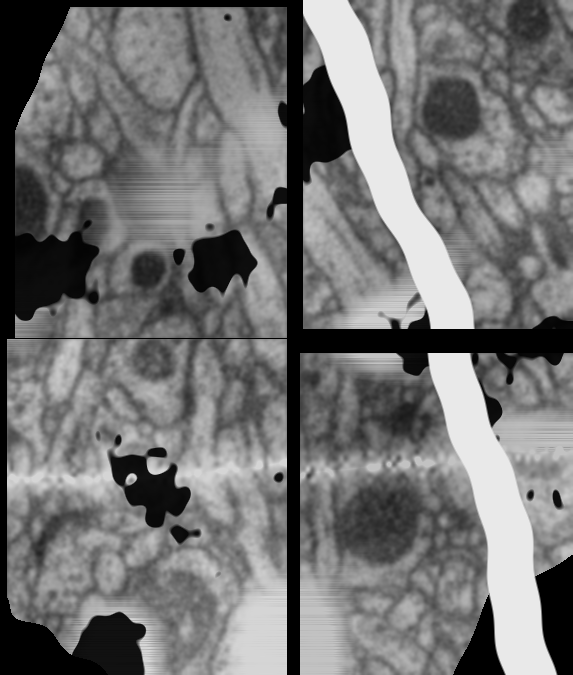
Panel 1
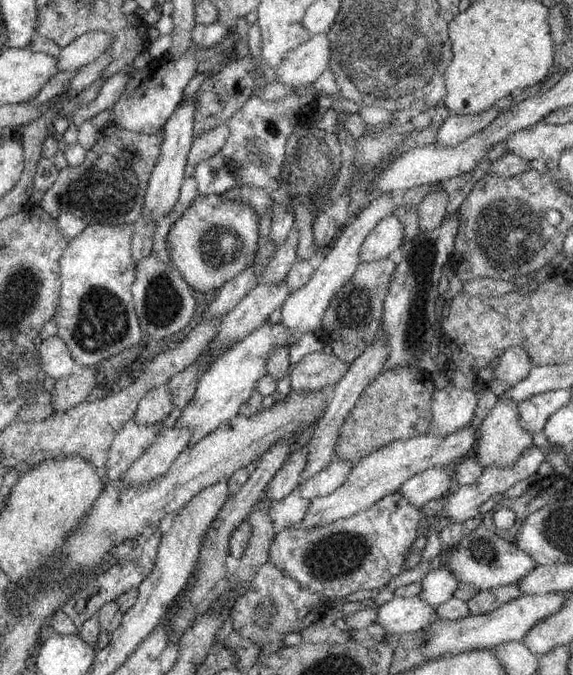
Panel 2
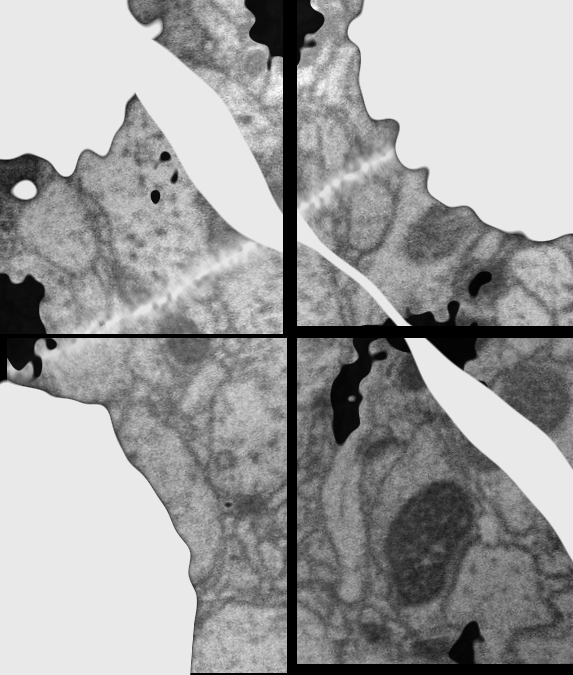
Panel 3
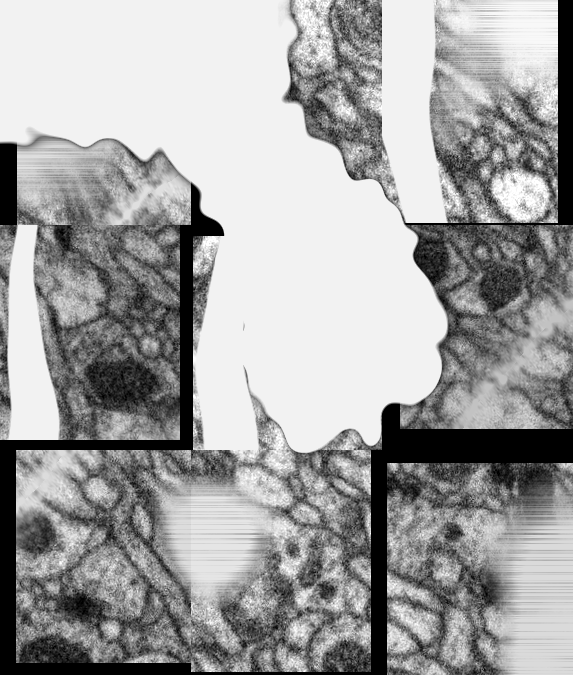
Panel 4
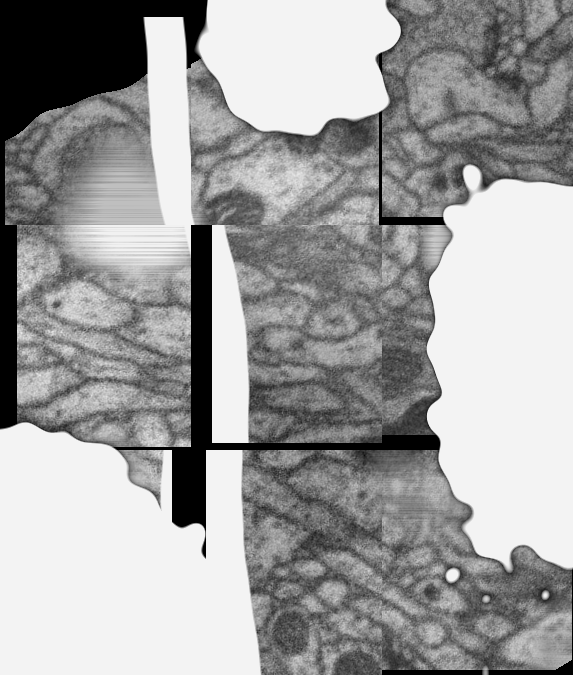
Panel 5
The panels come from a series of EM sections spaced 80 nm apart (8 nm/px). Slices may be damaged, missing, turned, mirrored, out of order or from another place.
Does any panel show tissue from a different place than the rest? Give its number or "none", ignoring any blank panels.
3

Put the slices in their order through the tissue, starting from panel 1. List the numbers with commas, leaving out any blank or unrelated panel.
1, 2, 4, 5

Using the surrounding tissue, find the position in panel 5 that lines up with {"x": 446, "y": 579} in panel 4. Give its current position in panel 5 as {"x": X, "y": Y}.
{"x": 441, "y": 545}

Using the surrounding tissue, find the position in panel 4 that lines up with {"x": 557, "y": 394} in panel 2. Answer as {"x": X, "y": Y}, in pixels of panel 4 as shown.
{"x": 409, "y": 614}

